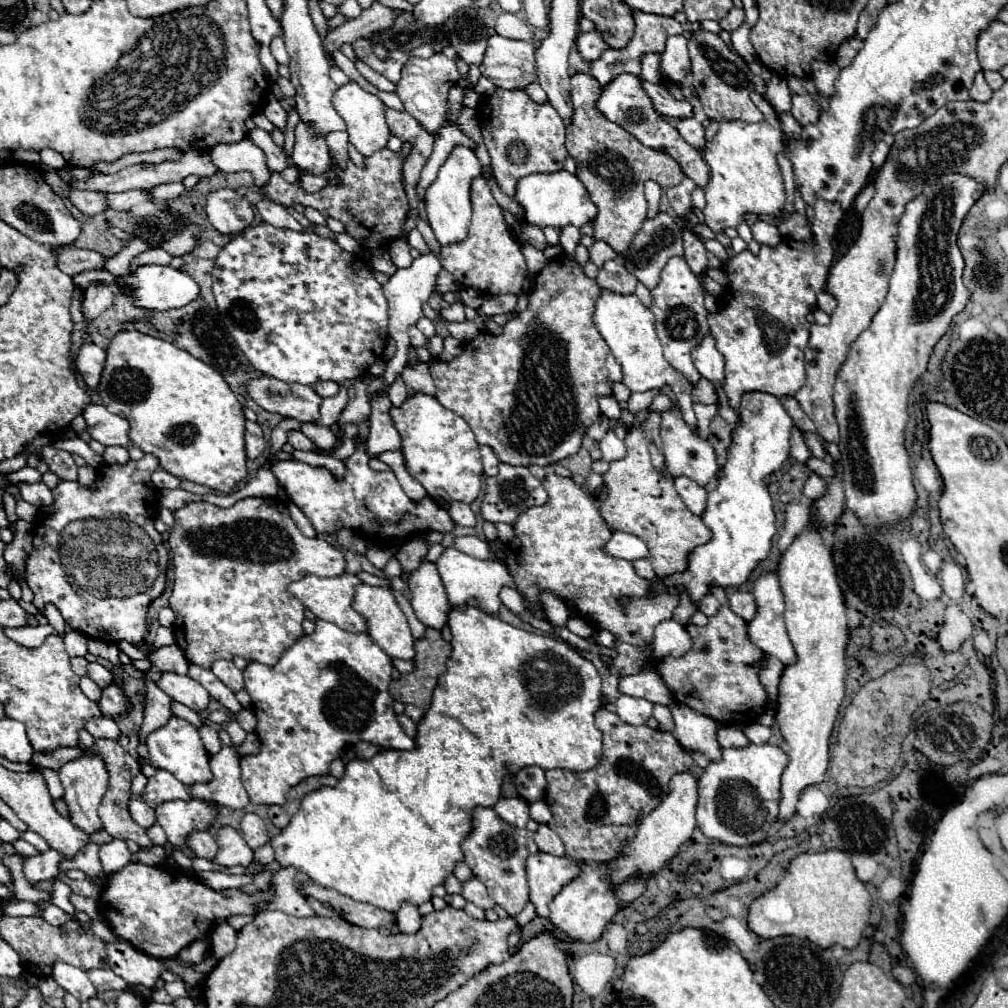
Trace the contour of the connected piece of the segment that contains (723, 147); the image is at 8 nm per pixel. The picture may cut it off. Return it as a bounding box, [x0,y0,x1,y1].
[702,93,784,233]

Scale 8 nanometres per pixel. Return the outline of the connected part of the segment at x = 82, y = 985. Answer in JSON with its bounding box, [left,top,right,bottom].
[52,963,96,1001]

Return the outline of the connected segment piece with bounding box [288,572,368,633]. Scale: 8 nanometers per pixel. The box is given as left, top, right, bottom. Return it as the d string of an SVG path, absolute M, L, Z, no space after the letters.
M342 573L338 577L318 577L318 575L304 575L302 579L294 581L288 585L288 591L304 605L308 607L318 619L324 619L324 621L330 621L346 631L352 631L352 633L364 633L368 629L368 623L366 619L354 611L352 603L354 603L354 589L356 585L360 583L360 579L356 575L350 575L350 573Z

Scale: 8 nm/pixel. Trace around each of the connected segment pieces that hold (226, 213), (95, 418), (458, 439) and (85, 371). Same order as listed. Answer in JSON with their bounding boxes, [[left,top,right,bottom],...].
[[206,189,254,235],[82,403,128,445],[390,393,482,509],[76,341,106,389]]

